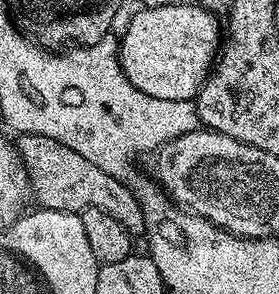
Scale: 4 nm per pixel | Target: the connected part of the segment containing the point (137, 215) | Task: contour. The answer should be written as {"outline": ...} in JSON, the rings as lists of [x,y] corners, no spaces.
{"outline":[[[28,132],[17,139],[18,157],[26,167],[28,188],[33,203],[35,200],[39,209],[81,213],[84,208],[99,208],[104,210],[104,214],[116,218],[116,222],[120,222],[120,226],[124,226],[131,237],[138,238],[138,235],[141,237],[145,233],[144,210],[125,180],[112,178],[112,174],[100,170],[96,162],[88,162],[84,154],[76,154],[72,146],[64,146],[64,142],[56,142],[56,138]]]}

